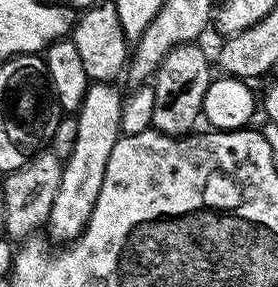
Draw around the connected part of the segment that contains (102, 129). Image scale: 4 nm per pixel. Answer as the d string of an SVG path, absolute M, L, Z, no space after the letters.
M106 81L89 84L75 114L78 139L74 139L74 151L70 151L63 162L58 195L54 195L54 207L50 207L46 226L47 232L52 232L60 243L74 241L79 237L94 211L94 203L98 203L98 191L102 187L102 179L106 179L106 163L110 163L110 151L114 151L114 143L118 143L122 136L120 120L124 97L116 87Z

